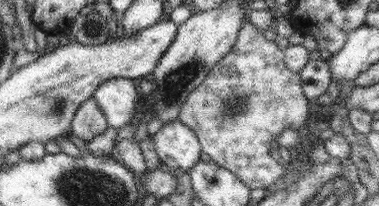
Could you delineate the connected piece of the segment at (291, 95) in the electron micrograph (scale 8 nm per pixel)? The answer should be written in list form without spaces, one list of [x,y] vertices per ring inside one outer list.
[[[244,19],[230,52],[209,70],[200,85],[188,93],[180,106],[177,119],[196,134],[201,151],[208,154],[210,161],[232,172],[251,190],[266,189],[276,182],[278,176],[282,176],[284,165],[270,156],[270,144],[288,126],[296,130],[298,139],[304,142],[308,134],[308,112],[310,106],[302,92],[300,75],[285,67],[282,49],[274,41],[266,40],[260,29]]]

